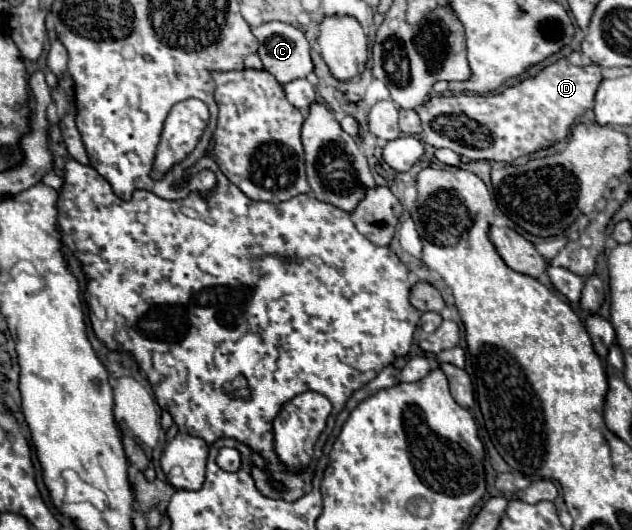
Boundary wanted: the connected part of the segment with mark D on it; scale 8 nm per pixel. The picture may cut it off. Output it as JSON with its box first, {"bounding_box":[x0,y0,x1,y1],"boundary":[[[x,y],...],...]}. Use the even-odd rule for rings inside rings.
{"bounding_box":[416,58,602,164],"boundary":[[[560,58],[554,64],[544,66],[536,76],[522,78],[518,84],[508,86],[500,94],[442,94],[432,96],[426,104],[416,108],[422,130],[424,142],[434,148],[450,148],[458,152],[466,160],[498,160],[512,164],[514,160],[534,154],[544,148],[552,148],[560,140],[566,138],[568,128],[574,124],[576,118],[584,114],[584,110],[594,106],[594,94],[602,80],[602,68],[598,64],[588,66],[574,66],[568,58]]]}

